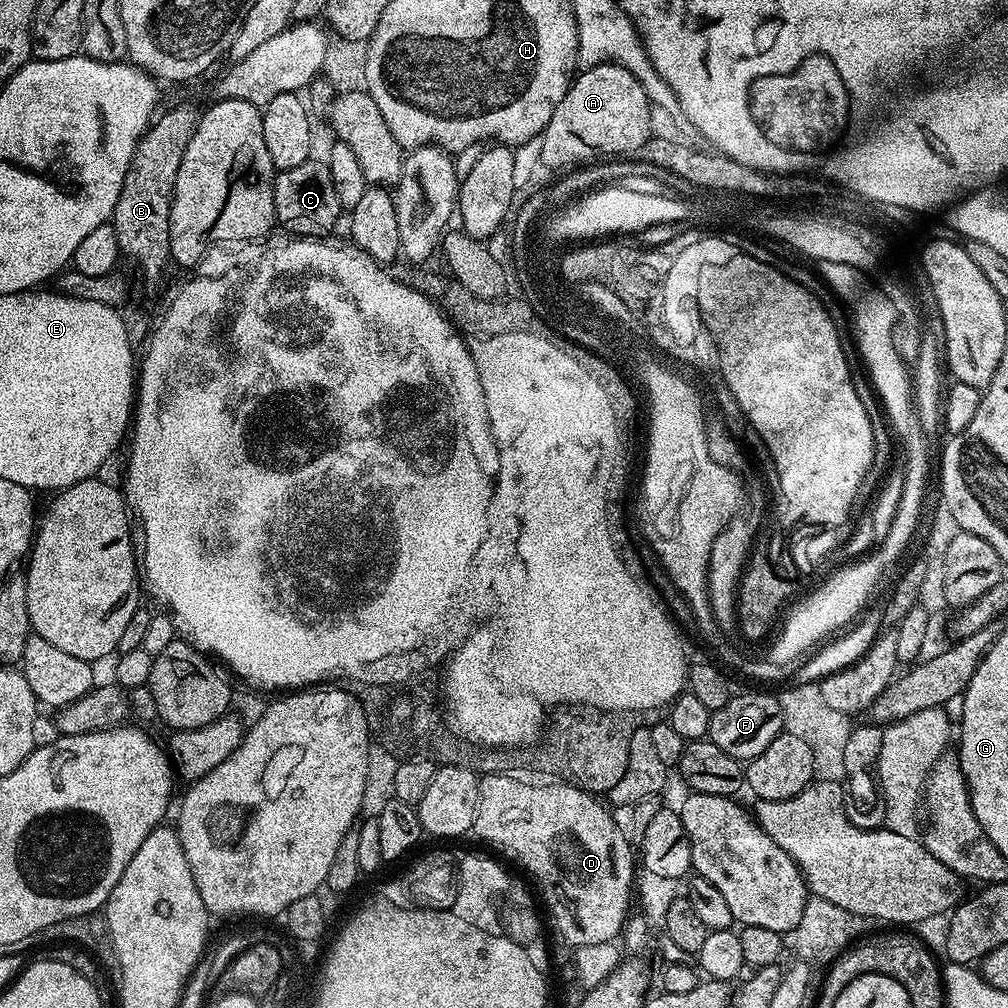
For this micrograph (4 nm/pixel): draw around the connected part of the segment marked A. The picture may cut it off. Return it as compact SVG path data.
M609 63L584 68L544 128L539 145L540 164L563 169L591 153L636 154L652 132L652 116L654 109L646 98L646 90L638 86L638 78L630 70Z

